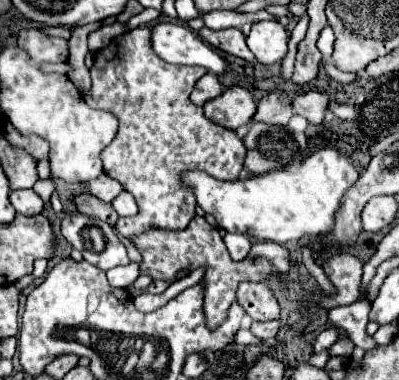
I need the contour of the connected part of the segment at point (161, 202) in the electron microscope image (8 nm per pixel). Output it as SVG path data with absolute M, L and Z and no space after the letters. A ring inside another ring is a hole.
M136 27L120 37L116 37L106 49L94 55L94 65L90 69L92 87L86 95L86 103L94 109L112 113L118 121L118 133L112 143L102 153L104 173L122 183L122 187L134 195L138 203L138 215L118 217L116 231L124 239L132 239L150 229L184 229L194 217L196 197L192 189L184 187L182 173L186 171L204 171L222 181L236 181L244 169L246 145L242 137L222 125L206 119L202 107L192 105L188 99L194 83L206 73L204 67L176 67L162 61L150 47L150 27Z

